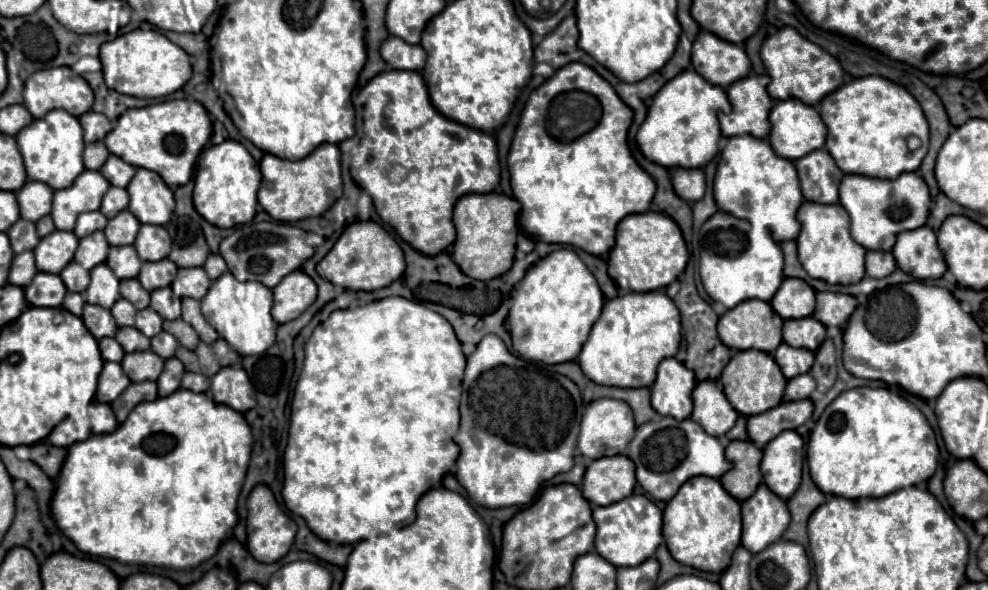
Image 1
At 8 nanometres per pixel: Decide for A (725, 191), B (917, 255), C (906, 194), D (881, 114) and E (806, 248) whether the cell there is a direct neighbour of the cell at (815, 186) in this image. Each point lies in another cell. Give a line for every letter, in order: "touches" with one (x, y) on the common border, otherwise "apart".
A: touches (798, 180)
B: apart
C: touches (839, 187)
D: touches (834, 160)
E: touches (820, 202)

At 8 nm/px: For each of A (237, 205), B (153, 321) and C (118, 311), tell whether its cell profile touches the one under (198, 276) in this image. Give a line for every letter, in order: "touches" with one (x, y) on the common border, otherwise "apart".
A: apart
B: apart
C: apart

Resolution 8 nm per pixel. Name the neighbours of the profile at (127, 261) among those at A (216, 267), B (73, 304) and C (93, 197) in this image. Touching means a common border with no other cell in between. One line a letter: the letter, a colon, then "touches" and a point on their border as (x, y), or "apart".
A: apart
B: apart
C: apart

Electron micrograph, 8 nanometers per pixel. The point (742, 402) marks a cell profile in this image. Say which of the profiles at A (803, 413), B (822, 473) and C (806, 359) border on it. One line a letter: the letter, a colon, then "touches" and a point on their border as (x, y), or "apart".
A: touches (765, 410)
B: apart
C: touches (779, 367)

